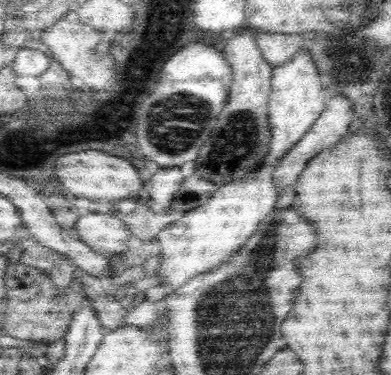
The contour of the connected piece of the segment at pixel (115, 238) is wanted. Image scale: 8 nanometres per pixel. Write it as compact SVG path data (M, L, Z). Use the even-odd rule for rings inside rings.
M87 213L79 216L74 227L79 240L90 248L100 248L106 254L122 254L128 250L132 234L117 216Z

